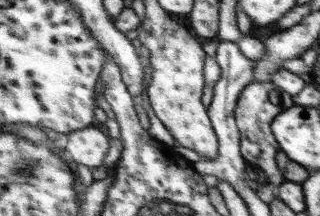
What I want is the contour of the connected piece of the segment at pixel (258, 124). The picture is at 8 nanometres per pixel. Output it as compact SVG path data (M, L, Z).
M271 81L265 83L251 82L241 92L236 107L236 122L241 130L243 158L253 168L263 170L267 174L269 183L278 188L287 180L277 163L277 155L282 151L282 147L275 137L273 123L279 114L293 106L295 106L293 96Z

